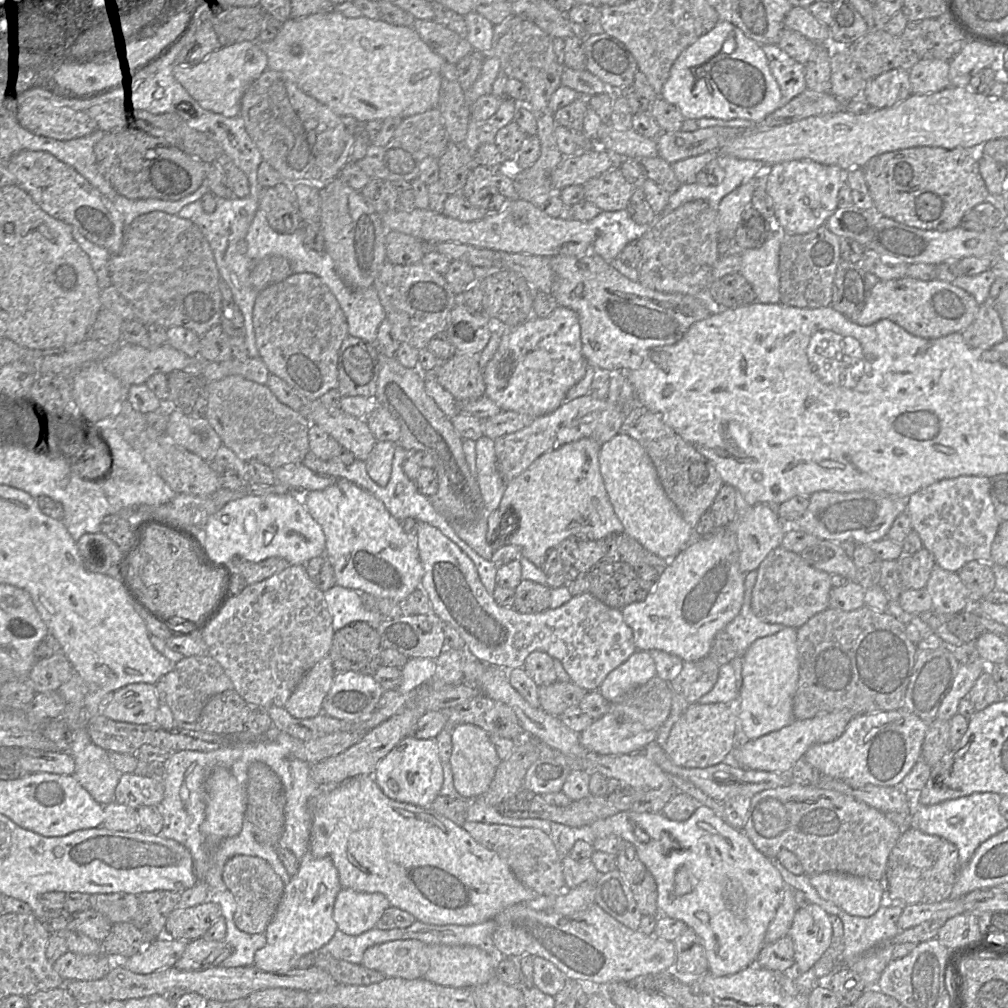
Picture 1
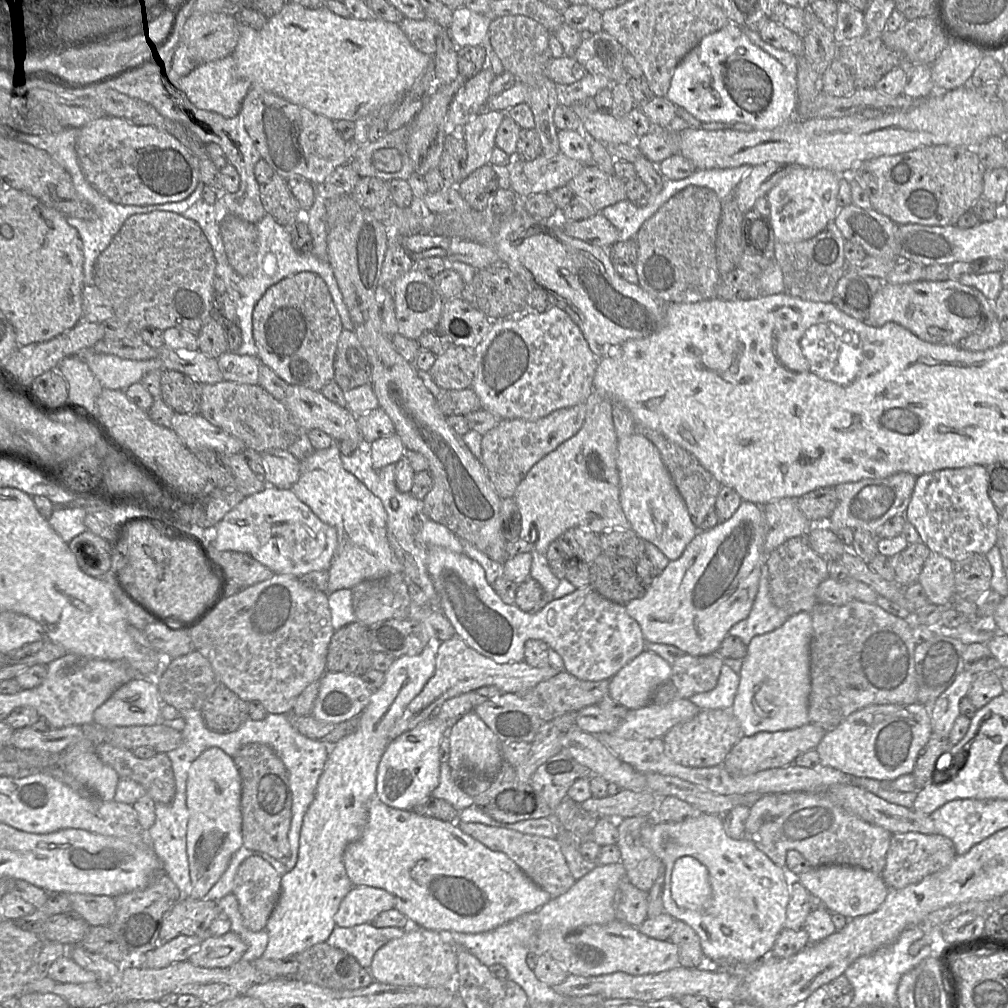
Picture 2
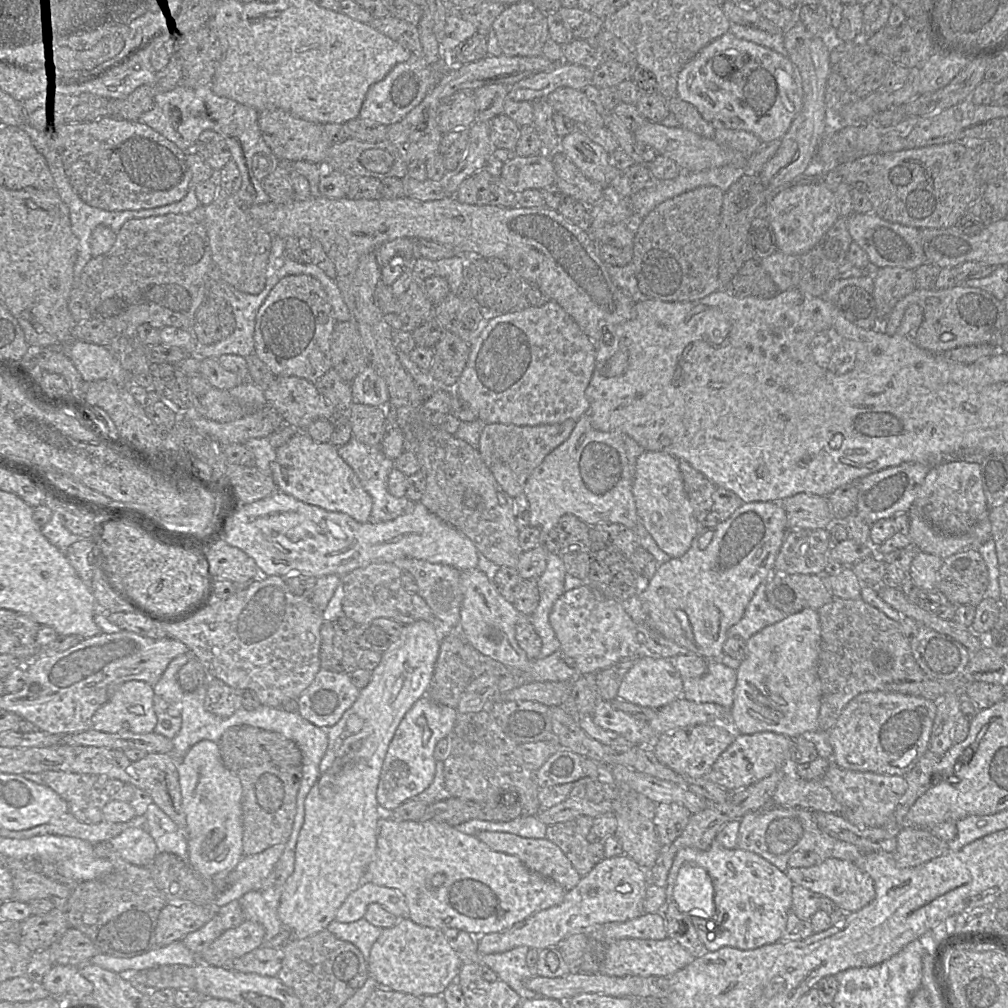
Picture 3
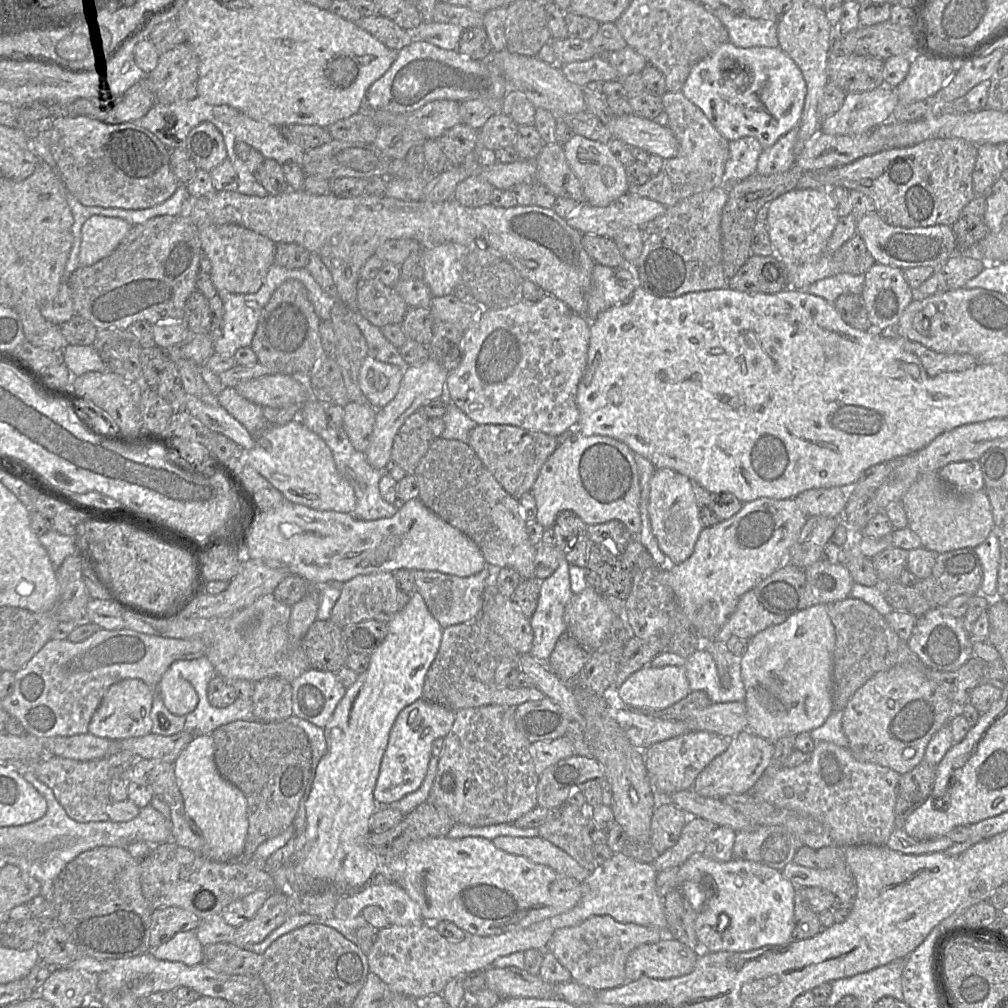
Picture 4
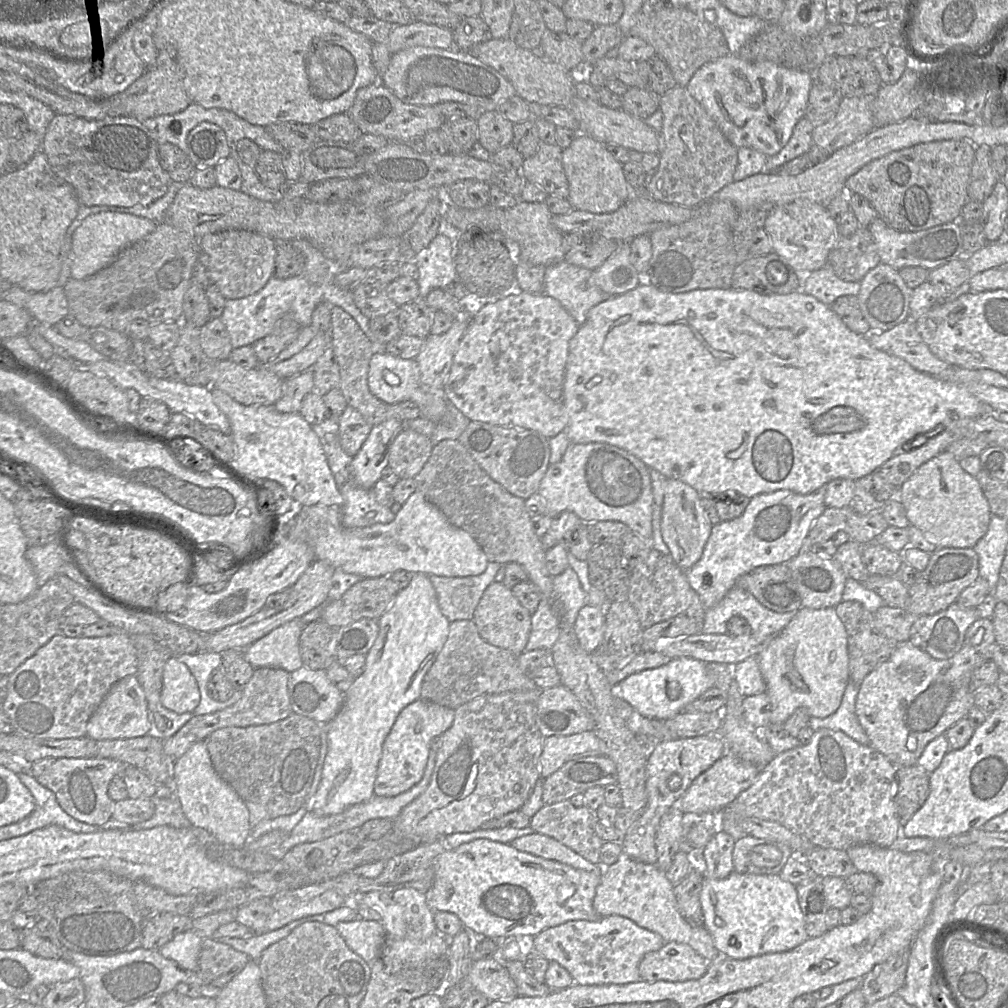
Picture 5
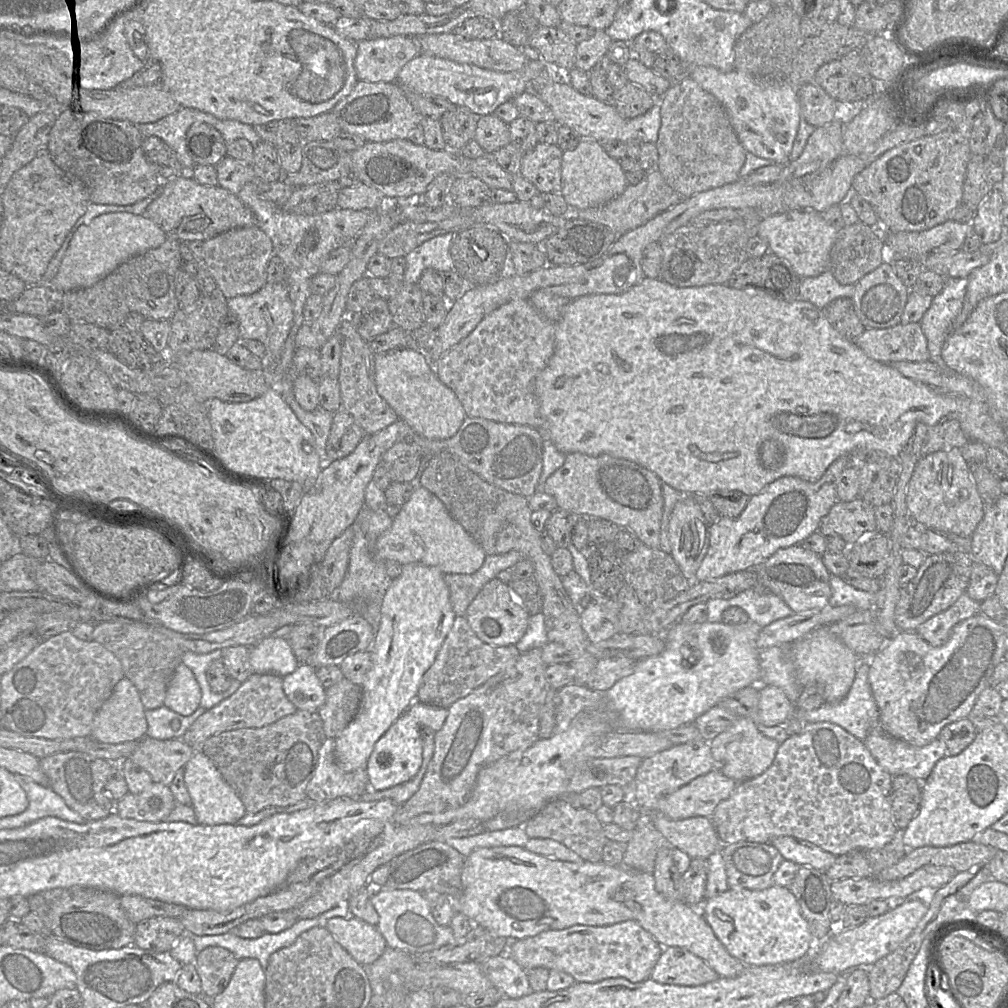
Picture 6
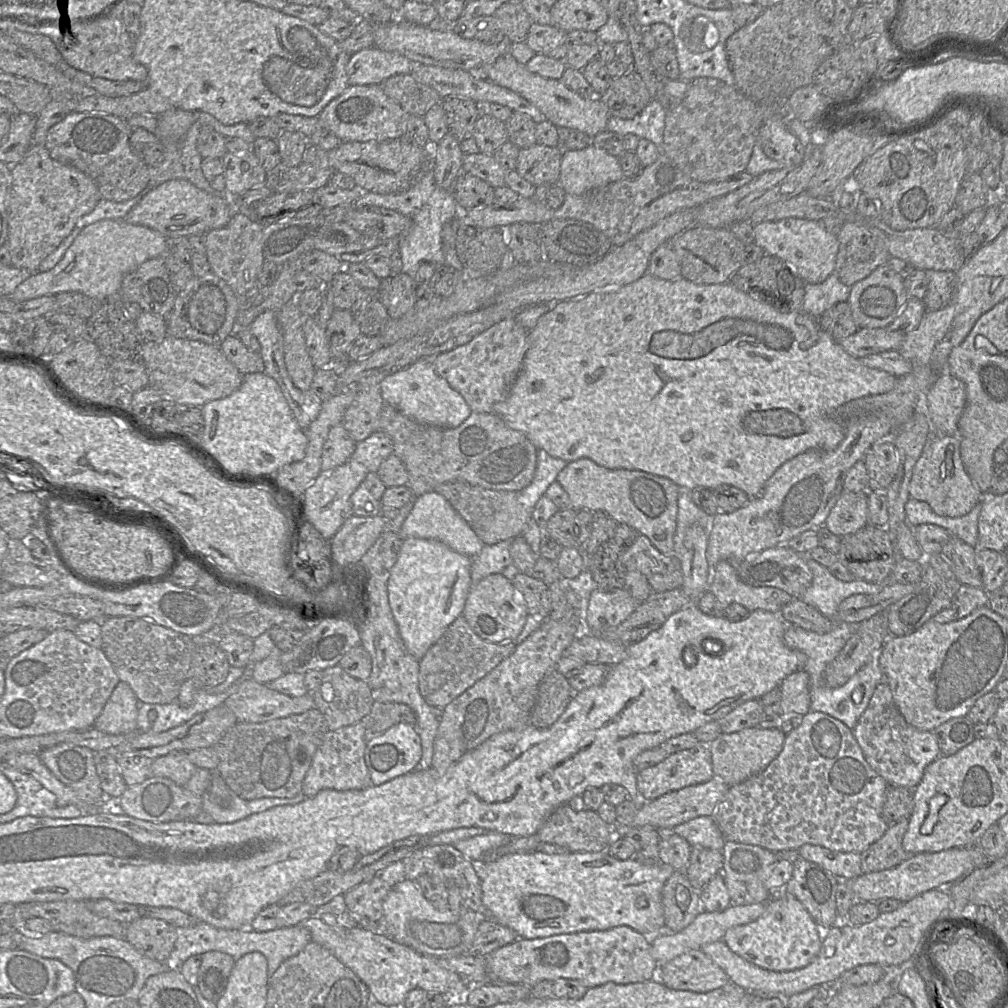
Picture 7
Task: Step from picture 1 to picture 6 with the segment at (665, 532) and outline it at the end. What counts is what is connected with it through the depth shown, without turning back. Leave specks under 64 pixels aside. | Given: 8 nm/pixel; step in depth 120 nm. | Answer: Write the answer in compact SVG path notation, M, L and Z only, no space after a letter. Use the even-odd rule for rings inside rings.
M684 495L674 506L668 528L670 555L690 581L707 553L709 526L692 496Z

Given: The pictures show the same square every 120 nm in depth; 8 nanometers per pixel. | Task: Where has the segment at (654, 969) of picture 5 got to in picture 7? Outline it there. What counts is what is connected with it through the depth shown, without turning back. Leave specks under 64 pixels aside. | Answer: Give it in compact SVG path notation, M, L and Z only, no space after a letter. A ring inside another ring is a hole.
M691 950L660 965L656 977L670 989L696 993L730 983L727 974L701 950Z

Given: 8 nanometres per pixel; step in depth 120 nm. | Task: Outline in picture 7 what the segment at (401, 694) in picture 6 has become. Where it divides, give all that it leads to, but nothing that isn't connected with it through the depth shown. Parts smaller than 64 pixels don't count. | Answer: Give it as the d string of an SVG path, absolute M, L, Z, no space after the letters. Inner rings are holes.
M405 538L402 540L397 561L389 572L387 593L389 605L403 644L407 652L417 660L420 661L449 625L462 615L471 588L471 565L471 557L452 550L440 541L422 538Z

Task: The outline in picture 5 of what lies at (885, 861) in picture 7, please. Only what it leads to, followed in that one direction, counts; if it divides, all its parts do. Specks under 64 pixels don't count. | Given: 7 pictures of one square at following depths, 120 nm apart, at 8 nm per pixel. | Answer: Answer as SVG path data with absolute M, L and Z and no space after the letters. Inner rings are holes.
M811 847L806 854L800 857L803 858L805 863L810 867L814 876L819 877L820 879L825 877L840 877L845 879L846 877L858 872L845 850Z

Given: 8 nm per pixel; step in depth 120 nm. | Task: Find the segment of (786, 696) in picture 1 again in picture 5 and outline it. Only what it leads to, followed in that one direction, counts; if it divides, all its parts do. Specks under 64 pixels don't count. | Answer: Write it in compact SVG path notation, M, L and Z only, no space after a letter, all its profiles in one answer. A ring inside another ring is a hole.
M799 608L789 624L773 636L769 645L756 657L771 703L770 725L783 725L798 709L806 708L810 717L826 718L836 712L849 683L847 633L835 608Z

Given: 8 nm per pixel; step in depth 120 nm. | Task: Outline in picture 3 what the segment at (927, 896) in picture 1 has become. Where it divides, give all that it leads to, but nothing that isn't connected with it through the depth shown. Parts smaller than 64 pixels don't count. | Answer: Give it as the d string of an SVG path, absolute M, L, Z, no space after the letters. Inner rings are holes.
M915 826L899 827L897 845L893 857L899 865L914 867L939 857L949 851L948 843L935 835L929 829Z

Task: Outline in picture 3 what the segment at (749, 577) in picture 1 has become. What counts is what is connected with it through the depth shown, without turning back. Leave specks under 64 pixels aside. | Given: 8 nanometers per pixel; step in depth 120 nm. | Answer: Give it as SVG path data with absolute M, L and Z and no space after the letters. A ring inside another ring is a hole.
M762 582L748 603L741 620L727 630L727 638L739 636L747 641L763 628L786 618L786 614L774 607L766 597L766 583Z

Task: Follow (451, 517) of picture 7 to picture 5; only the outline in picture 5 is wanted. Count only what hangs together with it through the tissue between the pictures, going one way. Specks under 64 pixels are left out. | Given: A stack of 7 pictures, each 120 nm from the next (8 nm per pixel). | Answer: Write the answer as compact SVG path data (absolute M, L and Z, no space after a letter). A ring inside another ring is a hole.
M415 491L406 500L390 523L363 528L348 528L343 525L312 527L308 528L306 543L312 548L315 560L326 561L346 573L364 578L389 576L398 570L443 577L477 576L485 571L489 562L479 544L466 531L453 526L440 509L428 502L420 491Z

